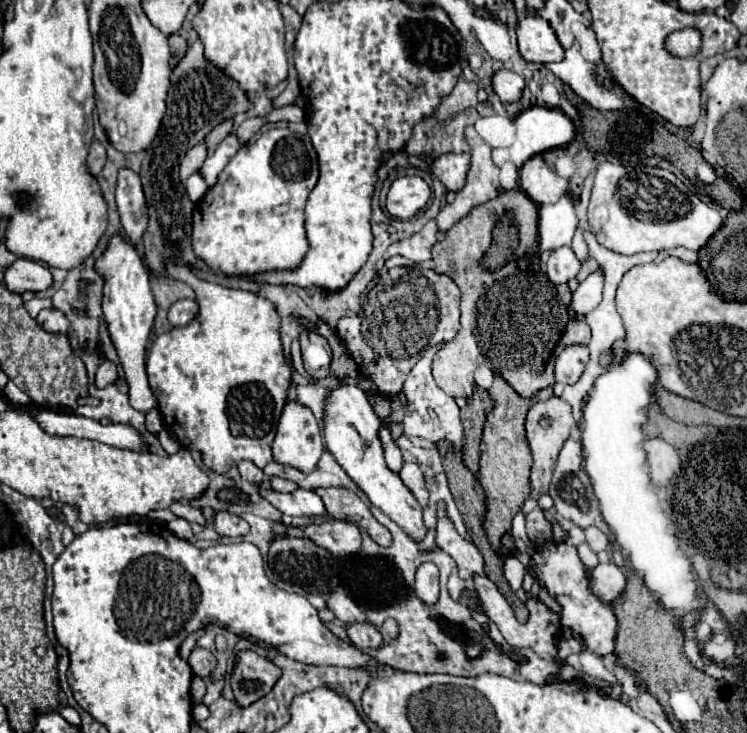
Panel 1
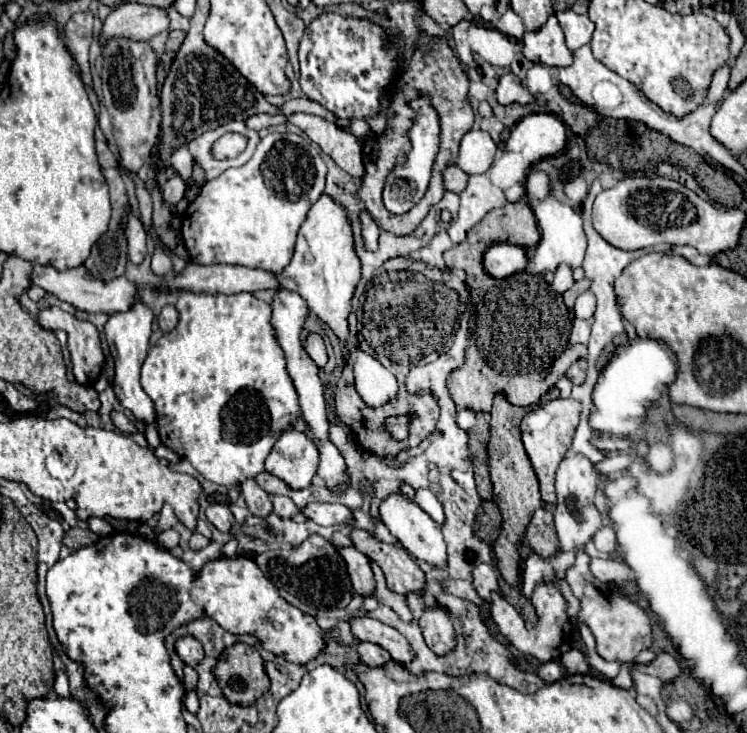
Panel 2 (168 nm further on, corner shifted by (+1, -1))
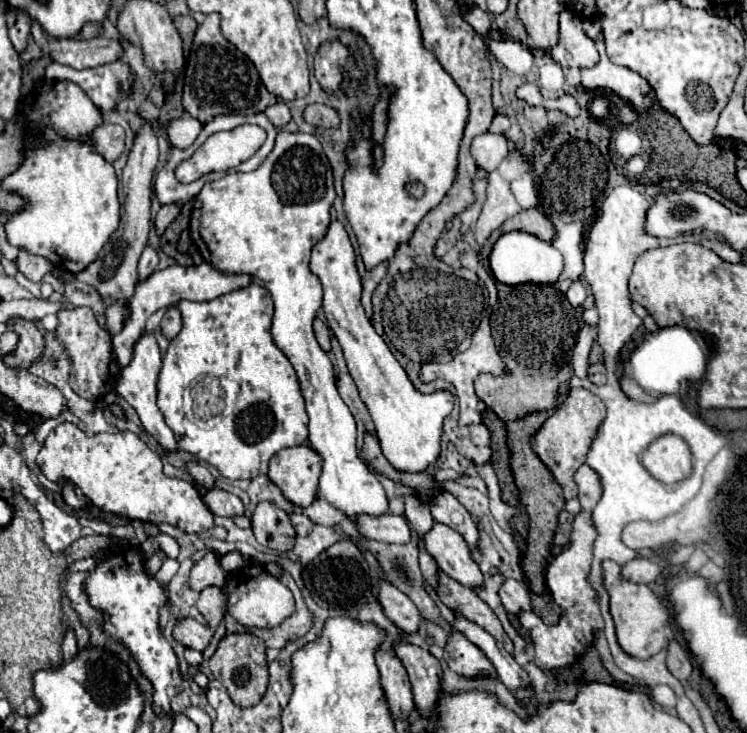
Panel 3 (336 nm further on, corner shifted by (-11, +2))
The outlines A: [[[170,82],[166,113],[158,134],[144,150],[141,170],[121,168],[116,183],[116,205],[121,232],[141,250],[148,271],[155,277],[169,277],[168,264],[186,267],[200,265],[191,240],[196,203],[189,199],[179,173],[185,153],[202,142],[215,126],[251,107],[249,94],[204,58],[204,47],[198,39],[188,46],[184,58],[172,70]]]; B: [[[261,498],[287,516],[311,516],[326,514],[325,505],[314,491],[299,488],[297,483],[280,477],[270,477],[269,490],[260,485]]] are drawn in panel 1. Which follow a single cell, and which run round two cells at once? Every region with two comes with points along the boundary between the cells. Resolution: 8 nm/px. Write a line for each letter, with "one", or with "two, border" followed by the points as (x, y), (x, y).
A: two, border (138, 171), (147, 210), (147, 224), (141, 235), (140, 248)
B: two, border (269, 486), (284, 492), (290, 492), (297, 488)

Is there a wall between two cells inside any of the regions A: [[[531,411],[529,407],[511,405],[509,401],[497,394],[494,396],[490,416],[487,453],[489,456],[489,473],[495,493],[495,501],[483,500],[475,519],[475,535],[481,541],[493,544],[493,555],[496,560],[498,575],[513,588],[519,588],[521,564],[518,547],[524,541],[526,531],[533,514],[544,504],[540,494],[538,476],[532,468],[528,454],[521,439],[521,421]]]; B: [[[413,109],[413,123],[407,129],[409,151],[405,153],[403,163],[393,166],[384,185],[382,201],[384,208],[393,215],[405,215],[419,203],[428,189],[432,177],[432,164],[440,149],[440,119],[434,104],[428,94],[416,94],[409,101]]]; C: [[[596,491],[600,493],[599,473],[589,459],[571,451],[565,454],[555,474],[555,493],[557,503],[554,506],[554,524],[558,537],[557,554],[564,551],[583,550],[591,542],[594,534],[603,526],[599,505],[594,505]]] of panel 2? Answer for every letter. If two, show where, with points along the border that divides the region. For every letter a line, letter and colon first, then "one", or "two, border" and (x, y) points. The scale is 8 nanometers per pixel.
A: two, border (495, 501), (501, 513), (502, 524), (494, 543)
B: one
C: one

